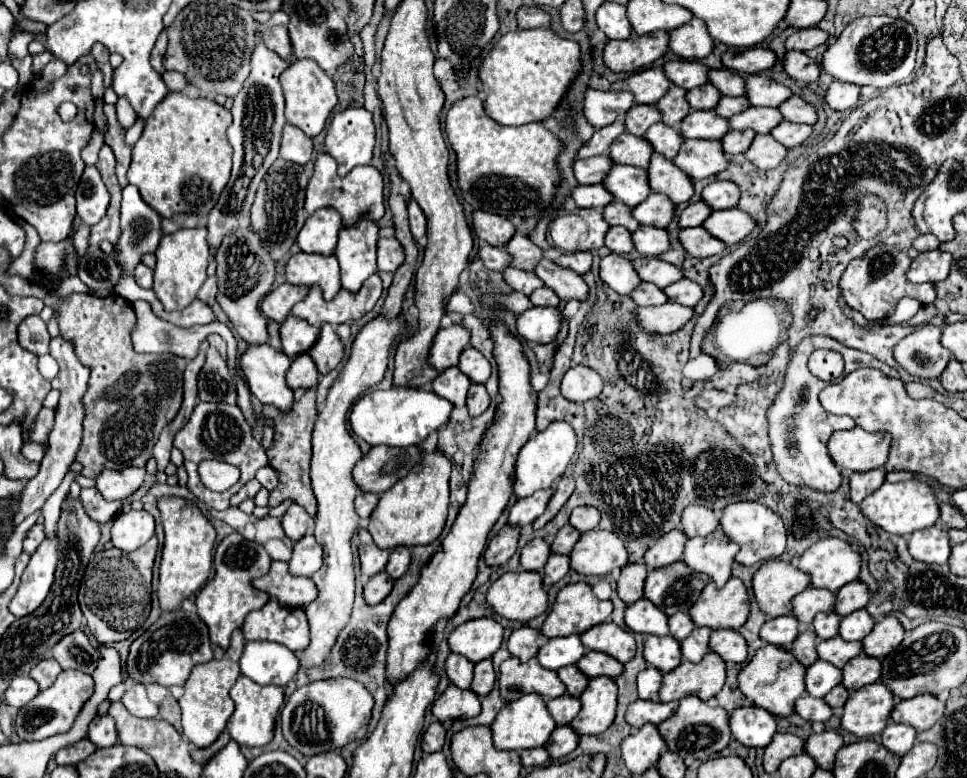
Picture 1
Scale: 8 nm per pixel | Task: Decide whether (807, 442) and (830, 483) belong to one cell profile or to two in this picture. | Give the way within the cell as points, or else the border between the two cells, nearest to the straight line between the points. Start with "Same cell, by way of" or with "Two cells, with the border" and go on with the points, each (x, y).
Same cell, by way of (820, 478)

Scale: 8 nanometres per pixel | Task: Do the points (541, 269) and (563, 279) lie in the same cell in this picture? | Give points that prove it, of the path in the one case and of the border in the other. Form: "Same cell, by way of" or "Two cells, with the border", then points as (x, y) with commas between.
Same cell, by way of (552, 280)

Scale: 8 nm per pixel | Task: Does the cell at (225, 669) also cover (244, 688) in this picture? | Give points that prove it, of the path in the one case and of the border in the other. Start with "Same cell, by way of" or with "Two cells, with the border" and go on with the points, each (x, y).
Two cells, with the border (226, 730), (228, 720), (235, 710), (234, 701), (230, 698), (230, 690), (241, 675)

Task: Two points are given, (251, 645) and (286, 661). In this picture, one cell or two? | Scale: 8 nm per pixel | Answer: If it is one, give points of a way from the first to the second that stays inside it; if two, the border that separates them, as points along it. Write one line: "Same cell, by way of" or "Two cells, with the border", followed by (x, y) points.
Same cell, by way of (269, 652)

